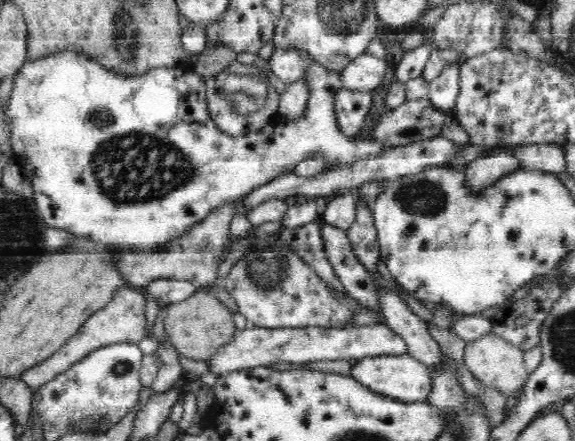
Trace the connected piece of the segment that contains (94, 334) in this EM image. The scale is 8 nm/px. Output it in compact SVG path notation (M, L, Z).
M131 286L122 287L113 294L109 303L106 303L97 313L93 313L87 321L81 325L81 328L68 340L67 344L41 362L35 369L28 370L21 378L29 385L29 388L35 390L47 381L53 381L53 378L66 372L71 366L83 360L94 350L101 349L107 345L117 344L138 344L145 336L147 330L147 320L145 319L145 309L147 308L146 294L137 288Z

